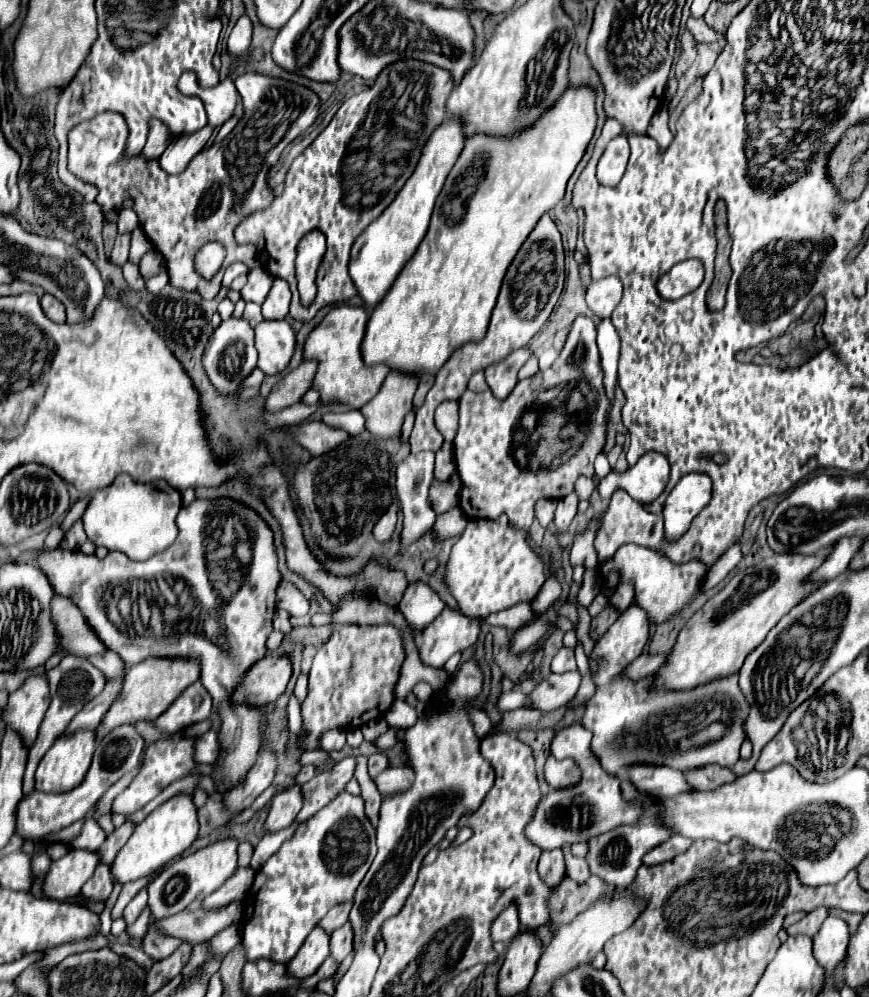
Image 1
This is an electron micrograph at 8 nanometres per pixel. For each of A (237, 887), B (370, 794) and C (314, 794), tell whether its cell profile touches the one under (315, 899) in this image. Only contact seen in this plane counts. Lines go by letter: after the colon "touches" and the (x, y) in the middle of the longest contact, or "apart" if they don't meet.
A: touches (250, 887)
B: touches (365, 812)
C: touches (321, 809)

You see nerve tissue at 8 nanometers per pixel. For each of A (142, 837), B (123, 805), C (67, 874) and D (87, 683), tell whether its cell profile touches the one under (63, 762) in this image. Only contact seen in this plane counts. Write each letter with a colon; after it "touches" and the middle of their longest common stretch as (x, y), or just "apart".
A: apart
B: apart
C: apart
D: touches (40, 760)

